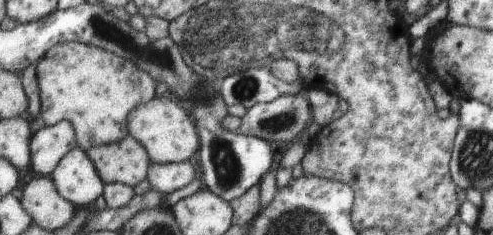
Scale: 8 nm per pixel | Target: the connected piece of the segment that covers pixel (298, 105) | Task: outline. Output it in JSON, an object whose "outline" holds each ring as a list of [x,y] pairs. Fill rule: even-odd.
{"outline":[[[303,83],[303,89],[293,96],[280,96],[271,102],[259,103],[249,107],[240,118],[236,133],[253,136],[261,141],[289,142],[306,124],[310,123],[306,95],[309,87]]]}

